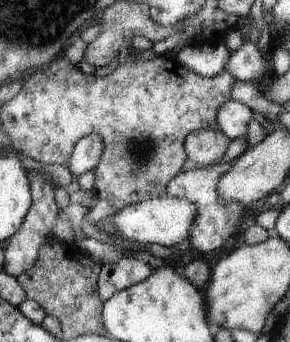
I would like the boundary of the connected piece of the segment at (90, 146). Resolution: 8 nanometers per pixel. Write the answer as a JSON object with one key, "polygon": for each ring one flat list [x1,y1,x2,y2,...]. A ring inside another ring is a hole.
{"polygon":[[89,134,77,141,71,156,69,156,69,170,75,179,85,172,96,169,104,148,99,134]]}

